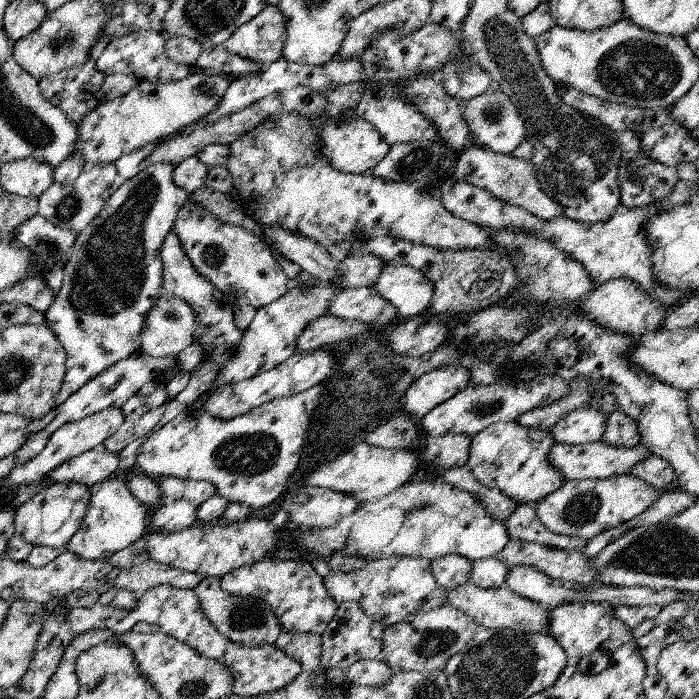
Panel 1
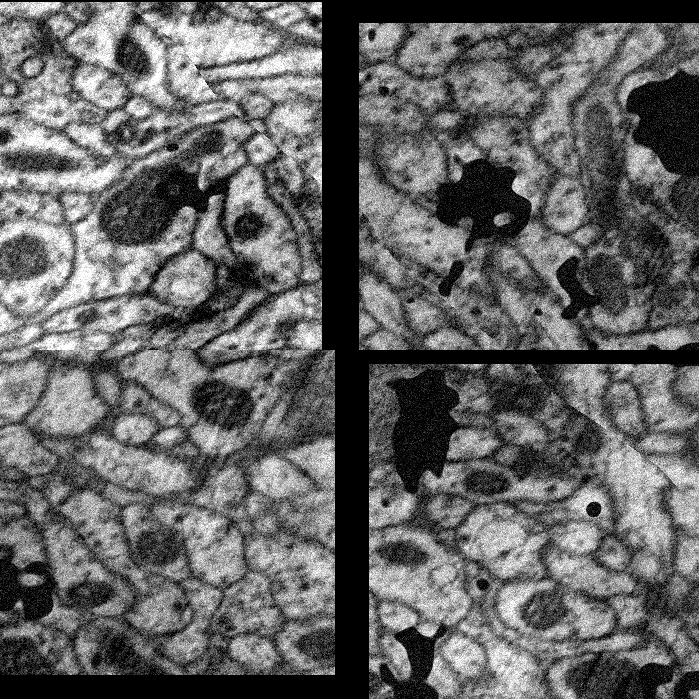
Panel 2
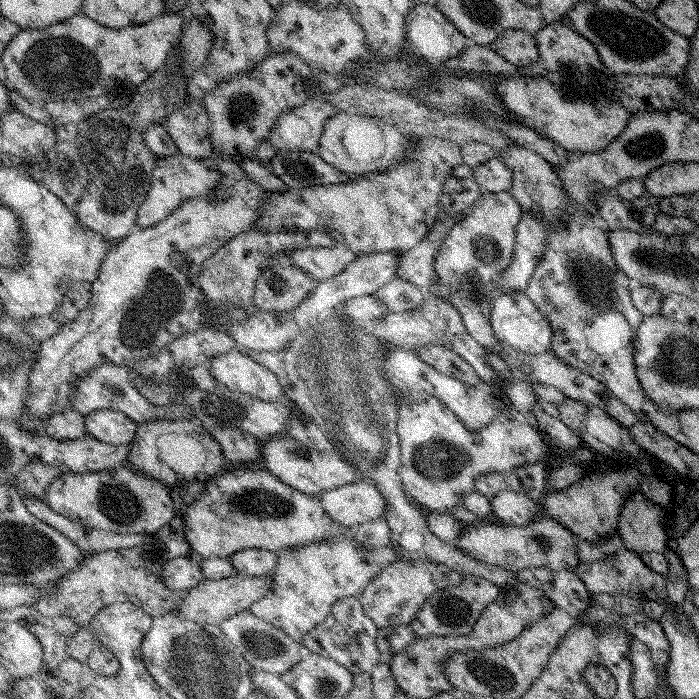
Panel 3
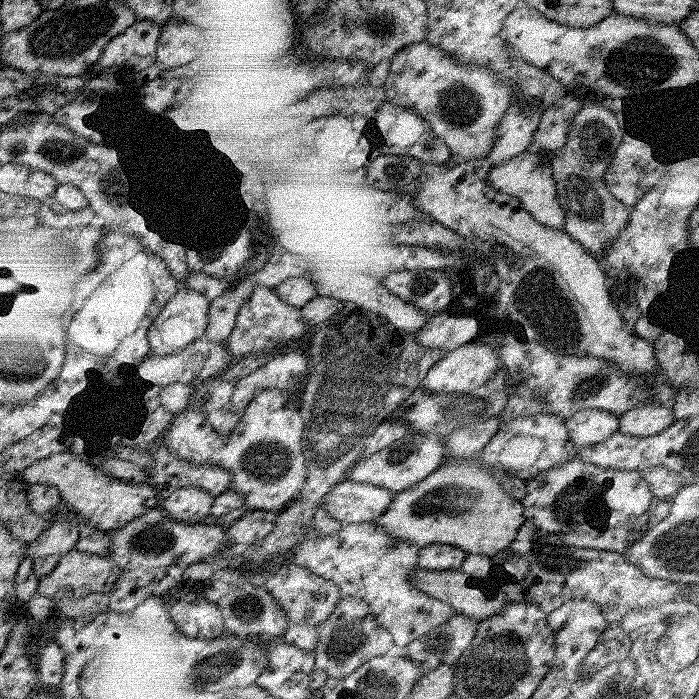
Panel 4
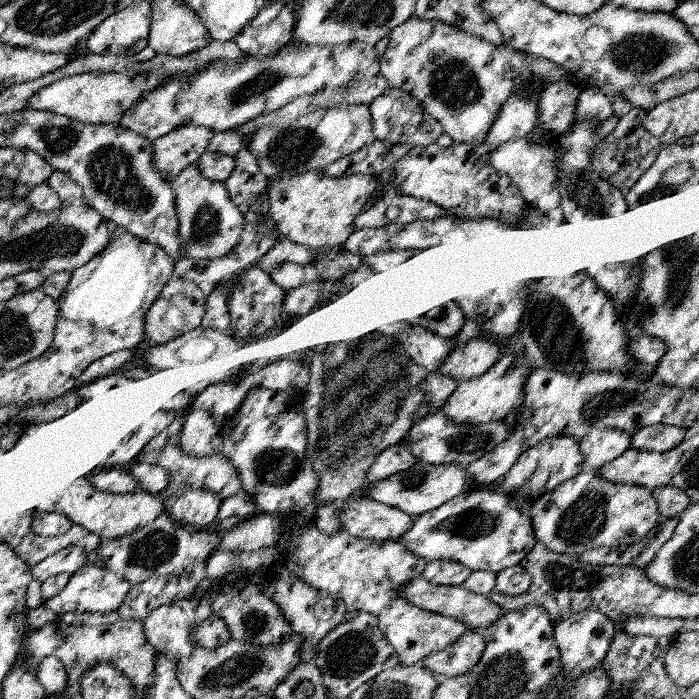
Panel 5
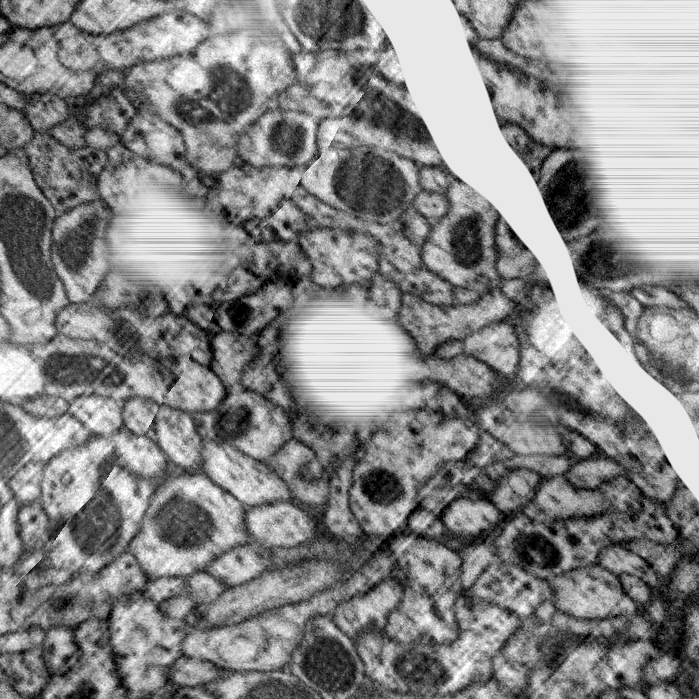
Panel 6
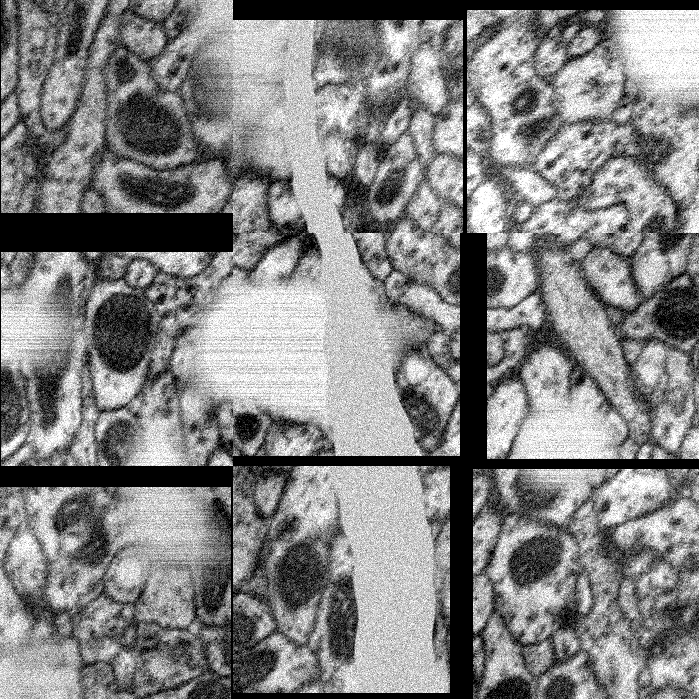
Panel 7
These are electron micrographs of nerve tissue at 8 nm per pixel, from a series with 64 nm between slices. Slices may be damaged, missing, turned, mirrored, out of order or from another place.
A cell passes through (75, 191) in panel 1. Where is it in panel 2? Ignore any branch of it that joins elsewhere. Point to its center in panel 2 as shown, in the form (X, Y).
(133, 139)

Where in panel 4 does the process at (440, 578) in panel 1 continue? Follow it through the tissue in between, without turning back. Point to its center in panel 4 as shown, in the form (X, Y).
(435, 558)

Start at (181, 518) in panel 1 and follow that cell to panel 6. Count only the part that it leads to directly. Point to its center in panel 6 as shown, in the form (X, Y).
(472, 517)

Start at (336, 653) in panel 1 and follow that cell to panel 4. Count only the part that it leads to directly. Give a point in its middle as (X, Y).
(351, 636)

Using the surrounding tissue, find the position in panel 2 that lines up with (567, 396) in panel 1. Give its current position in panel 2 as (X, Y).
(571, 503)

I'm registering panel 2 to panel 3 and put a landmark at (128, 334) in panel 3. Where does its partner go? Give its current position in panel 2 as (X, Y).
(596, 446)

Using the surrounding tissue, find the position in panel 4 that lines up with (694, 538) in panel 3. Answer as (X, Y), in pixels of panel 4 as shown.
(4, 538)

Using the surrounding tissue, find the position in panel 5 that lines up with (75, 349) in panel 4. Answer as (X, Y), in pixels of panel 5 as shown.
(67, 329)

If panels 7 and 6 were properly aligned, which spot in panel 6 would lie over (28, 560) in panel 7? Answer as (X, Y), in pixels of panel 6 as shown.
(176, 36)

